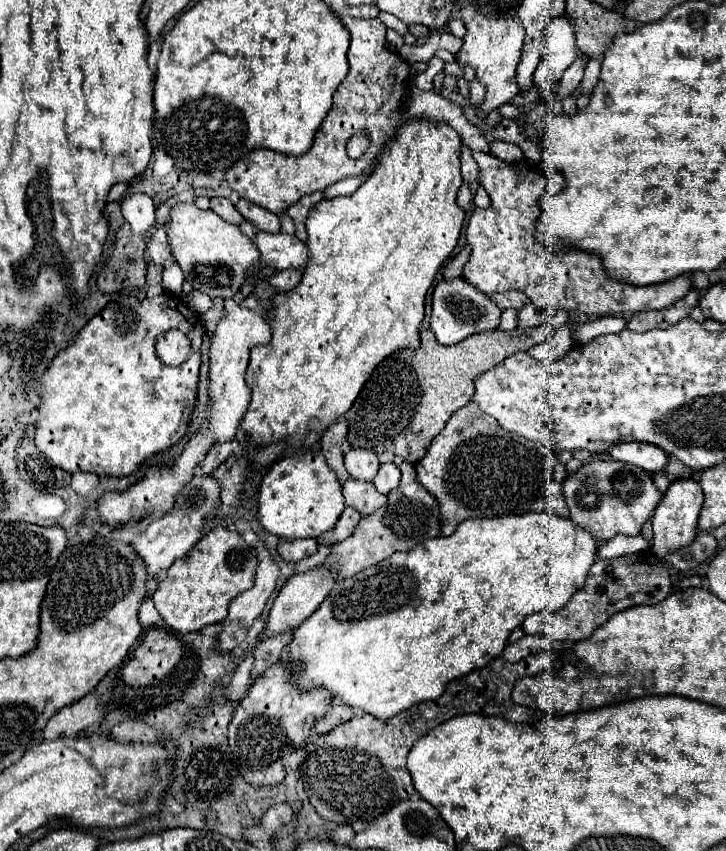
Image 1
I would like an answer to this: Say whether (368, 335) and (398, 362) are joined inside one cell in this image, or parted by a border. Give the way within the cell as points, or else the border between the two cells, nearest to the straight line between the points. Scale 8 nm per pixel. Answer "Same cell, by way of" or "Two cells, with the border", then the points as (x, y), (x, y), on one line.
Two cells, with the border (345, 415), (380, 362), (397, 351), (420, 347), (421, 331)

